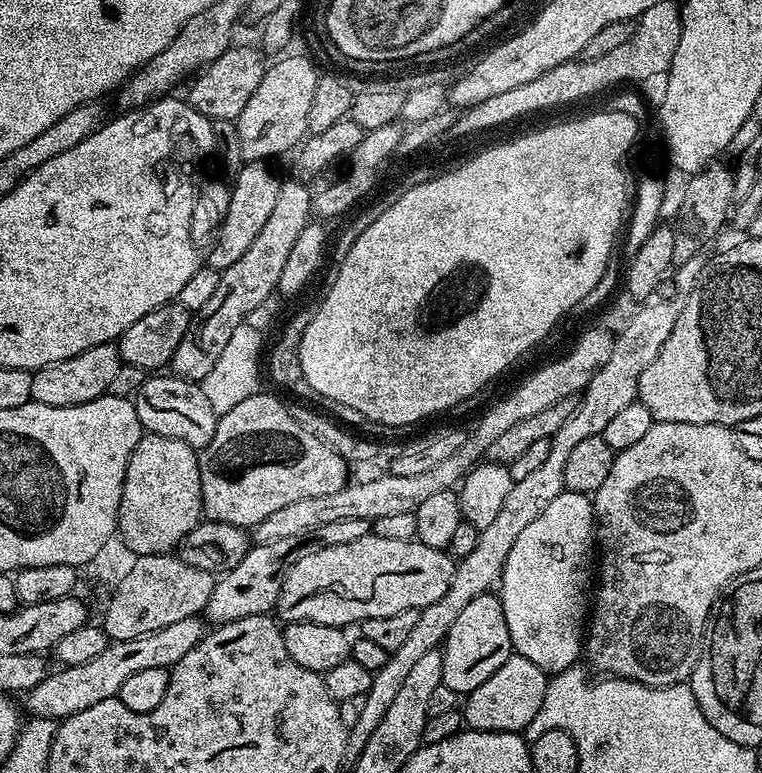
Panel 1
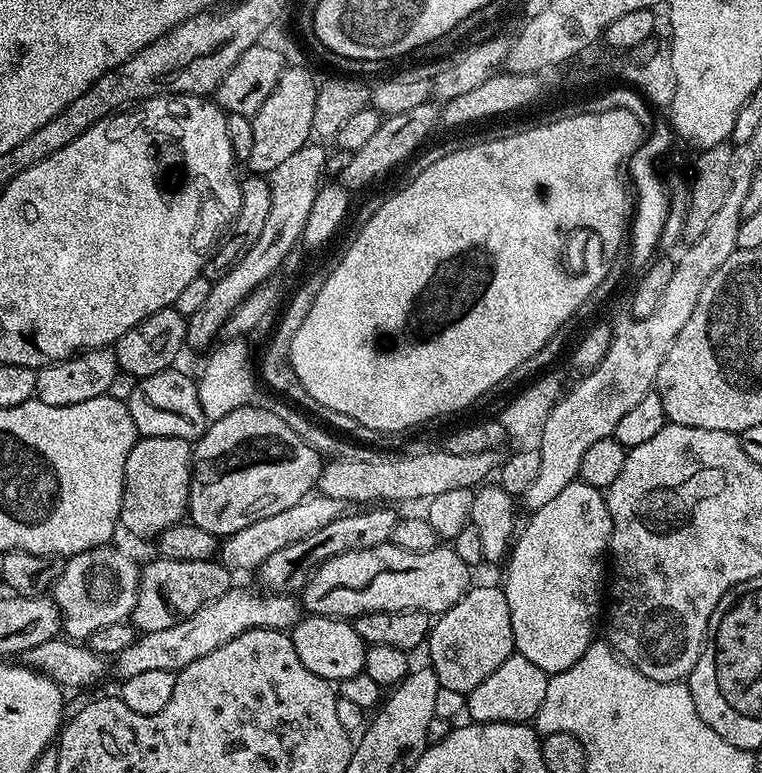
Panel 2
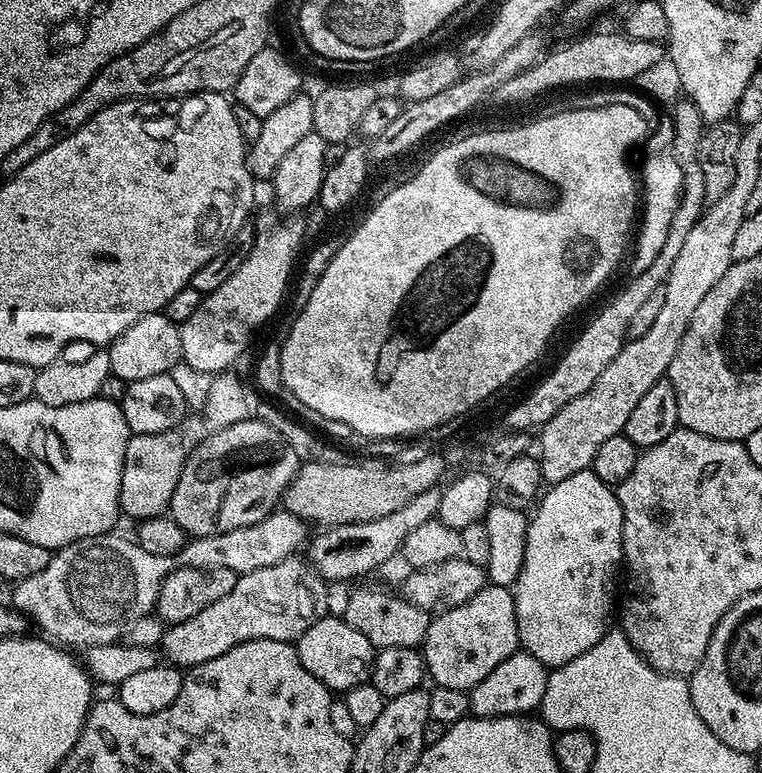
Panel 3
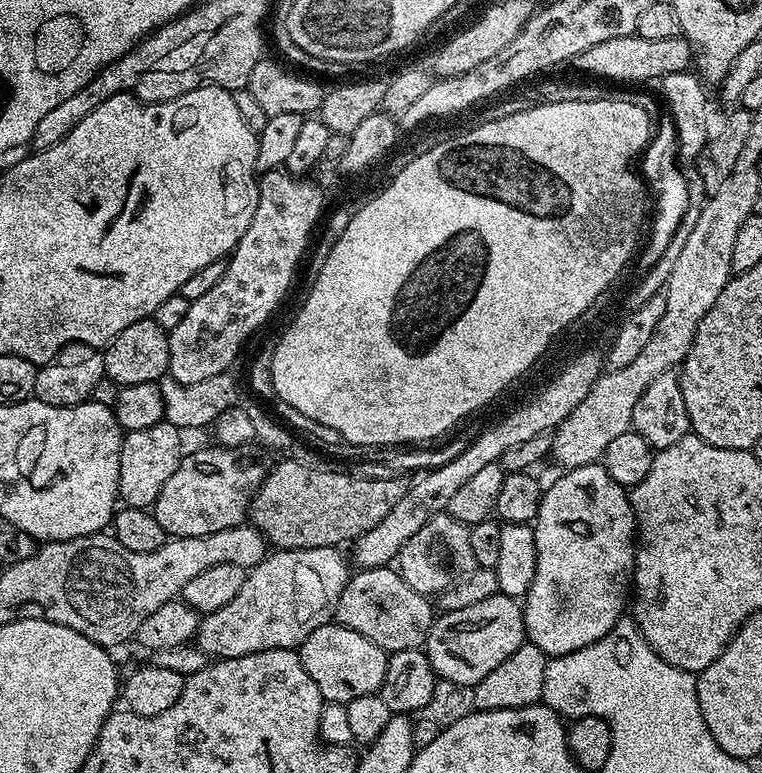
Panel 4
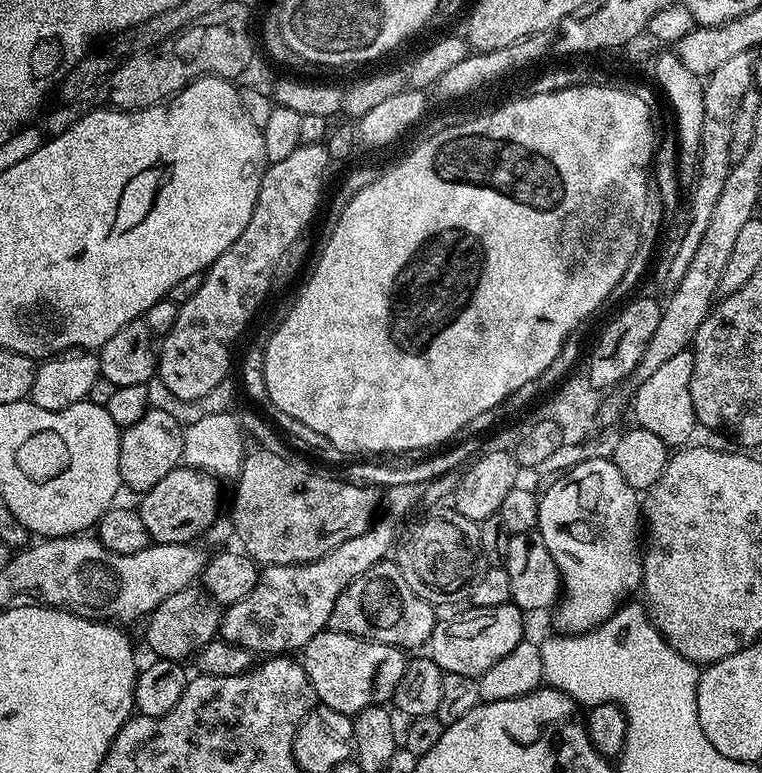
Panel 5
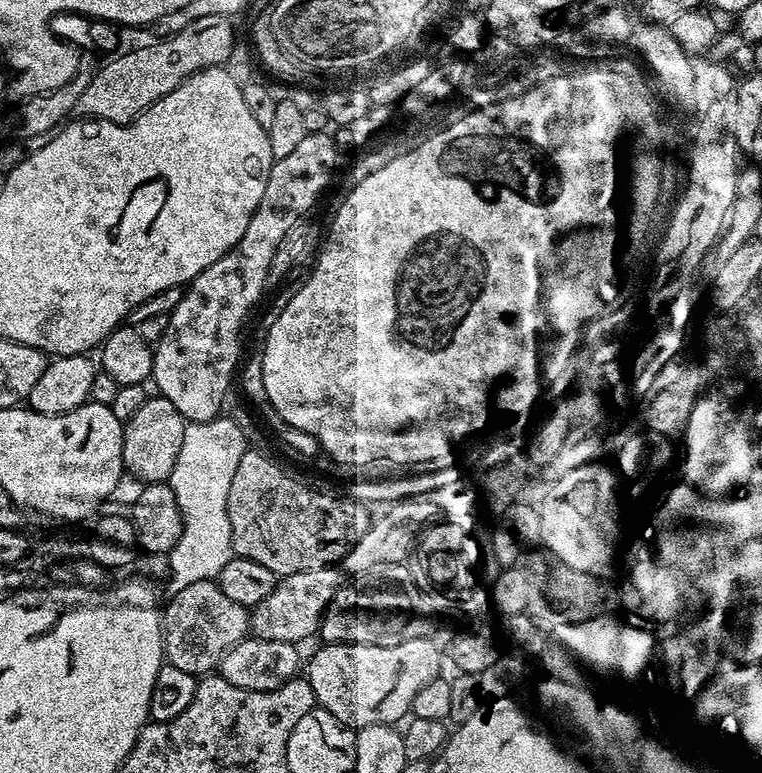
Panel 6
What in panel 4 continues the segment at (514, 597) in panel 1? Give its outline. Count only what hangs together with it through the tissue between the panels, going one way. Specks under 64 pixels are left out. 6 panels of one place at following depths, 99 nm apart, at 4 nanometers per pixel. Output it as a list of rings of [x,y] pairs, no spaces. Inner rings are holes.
[[[603,463],[587,464],[577,468],[569,468],[552,485],[543,489],[540,498],[540,509],[534,521],[536,530],[536,569],[534,570],[534,582],[530,586],[528,595],[523,597],[524,630],[527,639],[538,650],[542,650],[549,658],[562,654],[574,654],[574,650],[582,650],[582,646],[590,646],[590,642],[598,642],[598,638],[606,635],[626,612],[626,605],[630,600],[630,585],[633,583],[632,570],[636,566],[636,515],[632,509],[632,501],[629,493],[610,474],[606,474]]]

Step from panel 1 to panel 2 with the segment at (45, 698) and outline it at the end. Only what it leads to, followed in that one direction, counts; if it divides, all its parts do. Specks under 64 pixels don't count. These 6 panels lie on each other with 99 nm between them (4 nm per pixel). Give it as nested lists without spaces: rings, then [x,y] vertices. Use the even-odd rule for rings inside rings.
[[[255,587],[229,588],[222,598],[214,598],[206,602],[190,618],[180,620],[166,630],[154,630],[137,635],[133,644],[119,652],[110,664],[111,675],[117,676],[117,681],[134,678],[134,674],[143,674],[145,670],[166,670],[179,672],[190,666],[190,662],[198,662],[198,658],[206,658],[218,646],[226,646],[230,638],[236,638],[246,630],[255,628],[279,628],[290,630],[302,619],[302,604],[295,595],[282,592],[260,591]]]

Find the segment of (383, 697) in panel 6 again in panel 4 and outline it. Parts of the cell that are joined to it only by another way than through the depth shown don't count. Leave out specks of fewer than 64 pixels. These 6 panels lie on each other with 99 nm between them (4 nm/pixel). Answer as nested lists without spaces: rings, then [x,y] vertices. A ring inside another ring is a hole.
[[[335,622],[318,626],[310,638],[301,642],[298,651],[302,666],[306,666],[306,674],[314,678],[314,686],[318,686],[322,698],[329,704],[346,705],[354,698],[377,694],[382,686],[382,678],[386,678],[389,653],[374,646],[370,638],[362,638],[358,630],[350,630]]]

